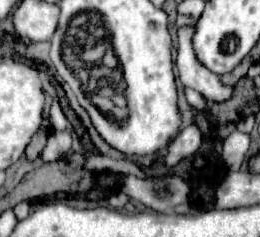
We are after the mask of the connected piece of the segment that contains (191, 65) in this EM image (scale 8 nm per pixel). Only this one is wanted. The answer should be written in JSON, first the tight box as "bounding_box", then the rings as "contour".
{"bounding_box":[177,26,233,104],"contour":[[[195,26],[179,28],[177,70],[183,86],[203,94],[209,104],[227,102],[233,96],[233,86],[225,86],[217,74],[207,72],[207,68],[195,60],[195,52],[191,48],[191,32],[195,32]]]}

